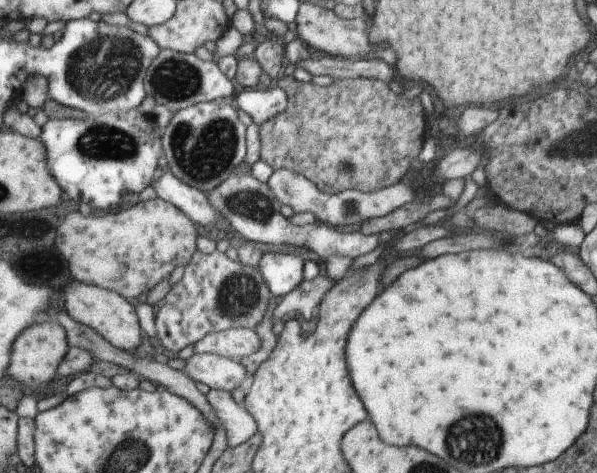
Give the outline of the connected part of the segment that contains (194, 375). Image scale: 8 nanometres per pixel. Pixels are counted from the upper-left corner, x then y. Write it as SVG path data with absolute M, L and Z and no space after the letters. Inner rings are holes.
M192 353L182 369L195 383L206 384L211 389L233 392L245 380L245 368L239 361L210 353Z

